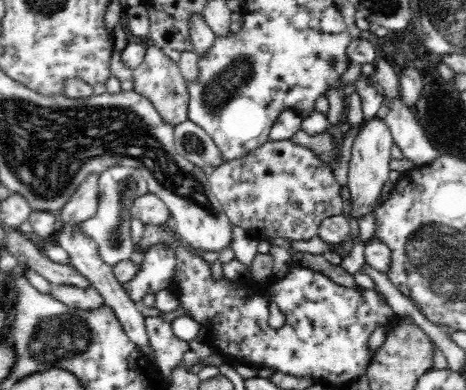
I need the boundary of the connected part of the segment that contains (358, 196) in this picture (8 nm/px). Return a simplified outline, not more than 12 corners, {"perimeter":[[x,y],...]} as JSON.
{"perimeter":[[377,116],[354,139],[348,188],[357,221],[390,181],[389,127]]}

